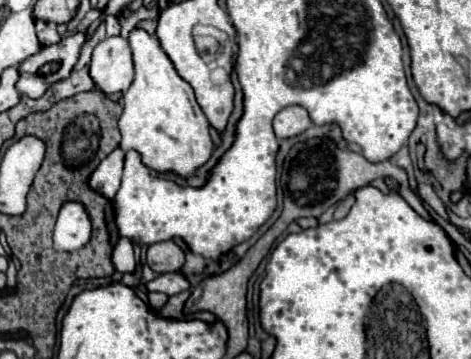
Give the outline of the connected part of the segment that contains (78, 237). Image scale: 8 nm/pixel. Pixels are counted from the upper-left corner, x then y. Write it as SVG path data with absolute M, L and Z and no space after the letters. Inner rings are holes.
M66 201L60 209L54 227L54 249L56 251L78 251L90 241L88 213L78 201Z

